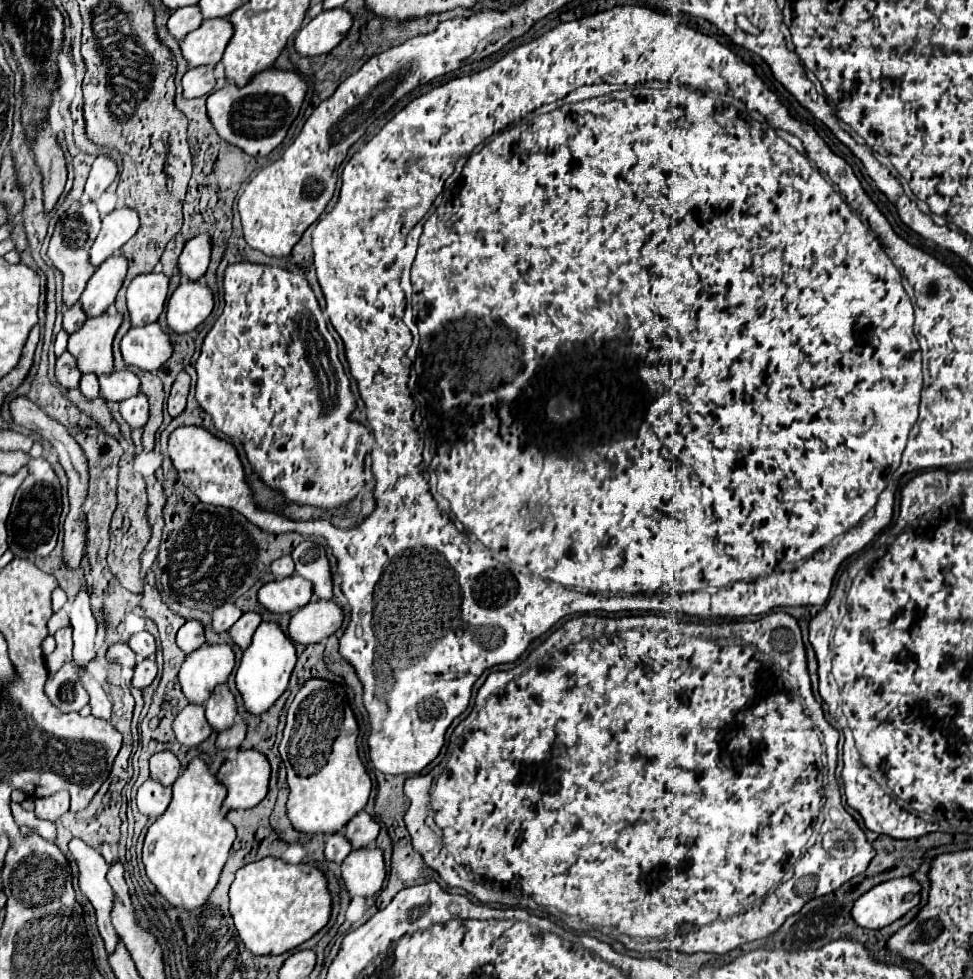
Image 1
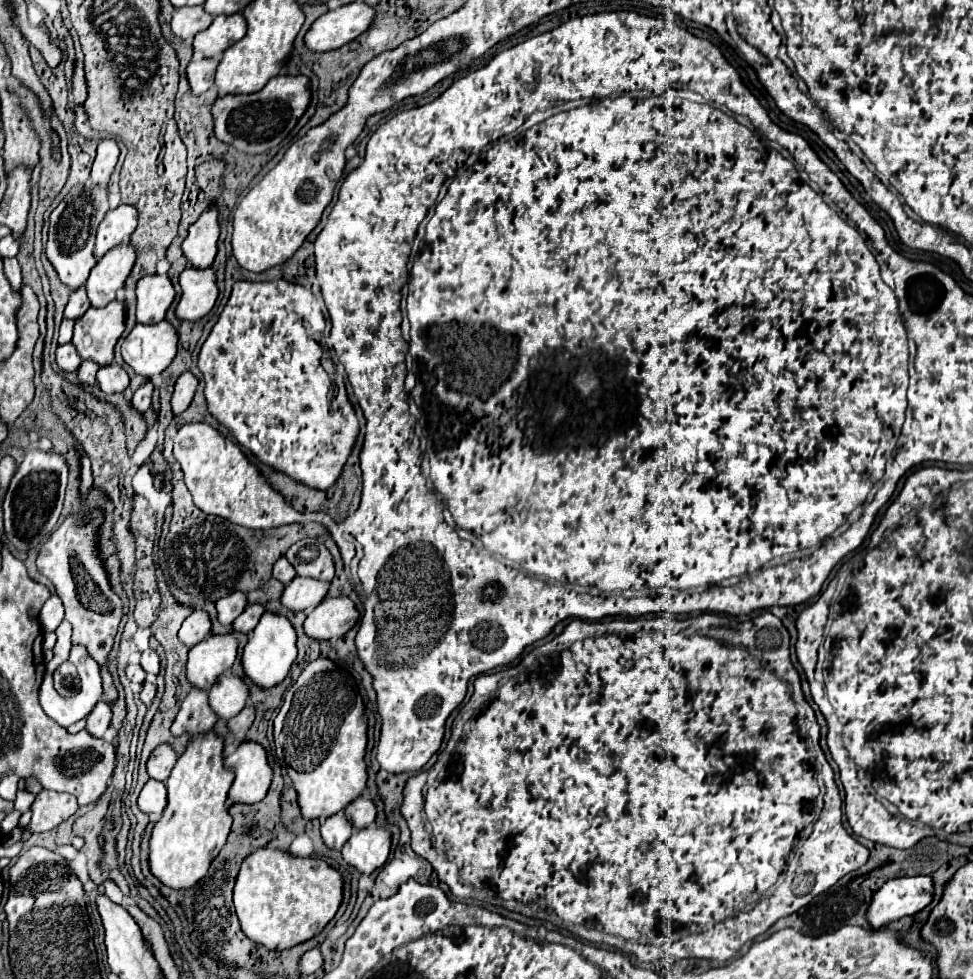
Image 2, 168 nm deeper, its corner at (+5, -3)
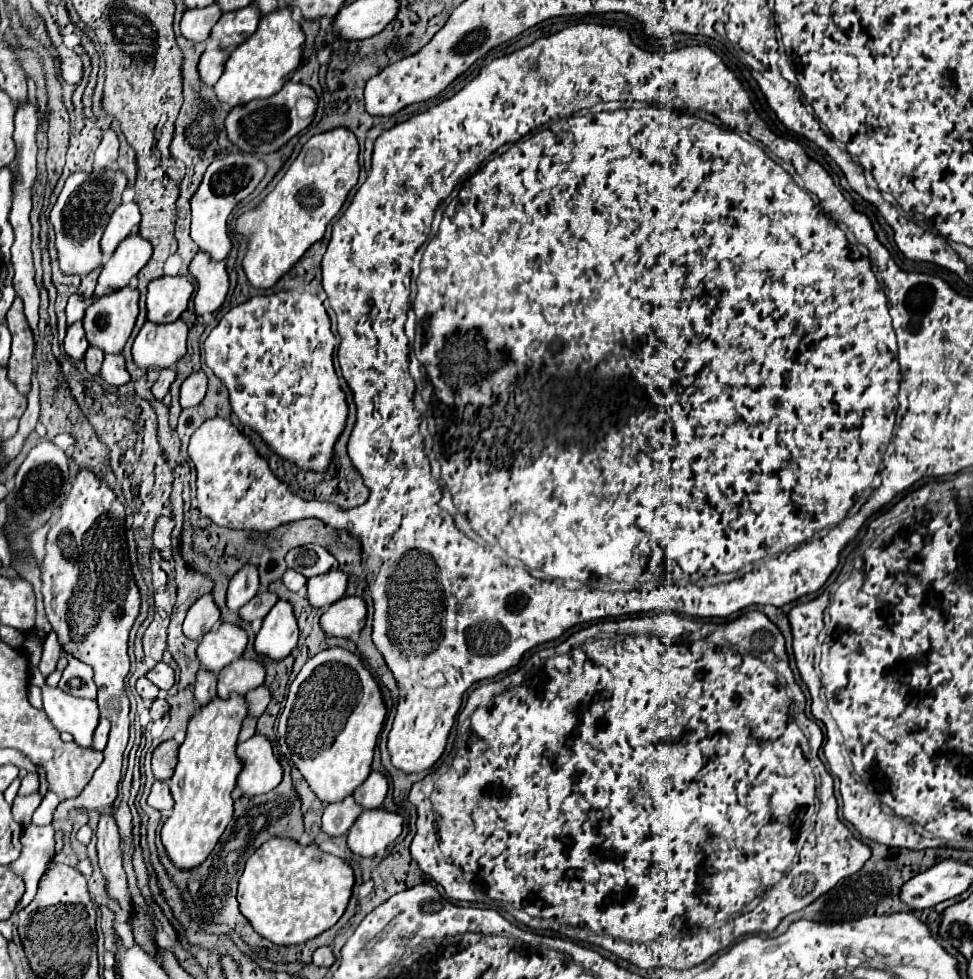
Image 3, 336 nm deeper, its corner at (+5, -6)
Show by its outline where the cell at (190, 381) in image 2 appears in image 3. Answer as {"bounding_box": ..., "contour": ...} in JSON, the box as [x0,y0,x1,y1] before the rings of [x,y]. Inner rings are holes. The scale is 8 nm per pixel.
{"bounding_box":[180,371,208,409],"contour":[[[202,371],[192,373],[182,383],[182,387],[180,387],[180,405],[182,405],[182,409],[184,407],[194,407],[194,405],[198,405],[204,399],[206,383],[208,383],[208,379],[206,379],[206,375]]]}

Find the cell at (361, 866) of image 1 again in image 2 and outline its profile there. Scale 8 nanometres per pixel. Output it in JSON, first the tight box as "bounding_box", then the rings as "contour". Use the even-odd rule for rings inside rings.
{"bounding_box":[342,824,392,874],"contour":[[[372,824],[368,828],[354,830],[354,834],[342,846],[342,856],[358,872],[372,874],[388,860],[390,842],[392,834],[386,828]]]}

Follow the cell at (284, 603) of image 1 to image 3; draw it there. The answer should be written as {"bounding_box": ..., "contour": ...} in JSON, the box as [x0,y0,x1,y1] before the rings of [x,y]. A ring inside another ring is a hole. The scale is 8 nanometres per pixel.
{"bounding_box":[306,569,348,609],"contour":[[[340,569],[330,571],[326,575],[318,575],[318,577],[310,577],[306,583],[306,599],[312,607],[316,609],[326,609],[330,607],[334,601],[344,597],[346,591],[346,581],[348,575]]]}

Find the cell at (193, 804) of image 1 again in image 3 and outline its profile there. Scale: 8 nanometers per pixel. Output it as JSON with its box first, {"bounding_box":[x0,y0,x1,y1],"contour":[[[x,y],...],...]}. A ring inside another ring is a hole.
{"bounding_box":[160,695,244,871],"contour":[[[232,695],[226,701],[216,697],[206,707],[198,709],[188,723],[186,741],[180,747],[178,765],[170,779],[174,809],[160,831],[160,839],[170,861],[182,871],[198,867],[212,853],[232,819],[234,809],[230,795],[242,769],[242,763],[236,757],[236,741],[244,717],[244,699],[240,695]]]}

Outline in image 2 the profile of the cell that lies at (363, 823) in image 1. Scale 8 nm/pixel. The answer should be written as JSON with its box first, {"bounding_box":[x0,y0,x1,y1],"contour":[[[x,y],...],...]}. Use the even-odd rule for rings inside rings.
{"bounding_box":[346,794,376,828],"contour":[[[360,794],[346,806],[346,816],[354,822],[354,828],[370,826],[376,820],[376,804],[366,794]]]}

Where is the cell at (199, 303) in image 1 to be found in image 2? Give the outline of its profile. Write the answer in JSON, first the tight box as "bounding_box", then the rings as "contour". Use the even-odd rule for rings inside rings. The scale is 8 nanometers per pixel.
{"bounding_box":[176,266,218,322],"contour":[[[186,266],[184,272],[180,274],[180,286],[182,286],[182,298],[176,306],[178,318],[196,322],[212,310],[218,298],[216,274],[212,268],[198,270]]]}

